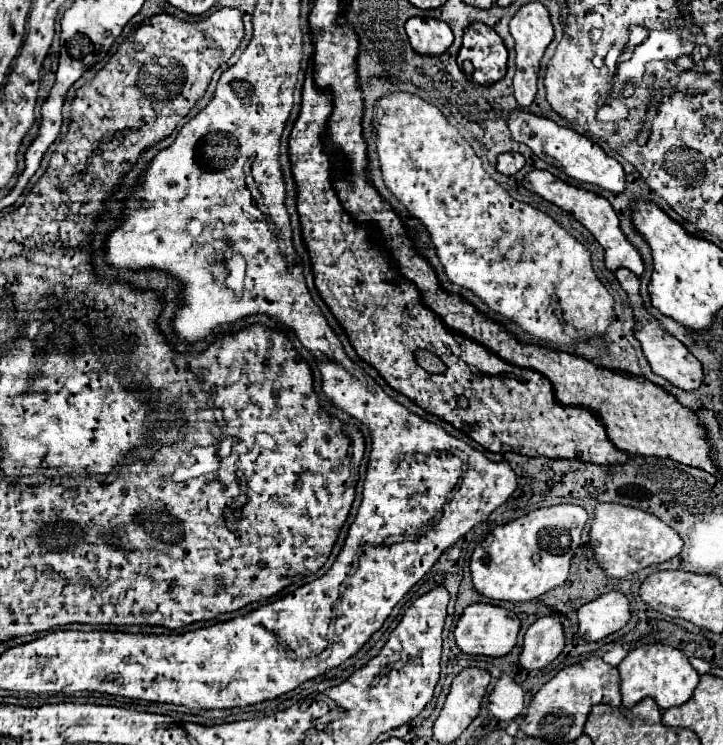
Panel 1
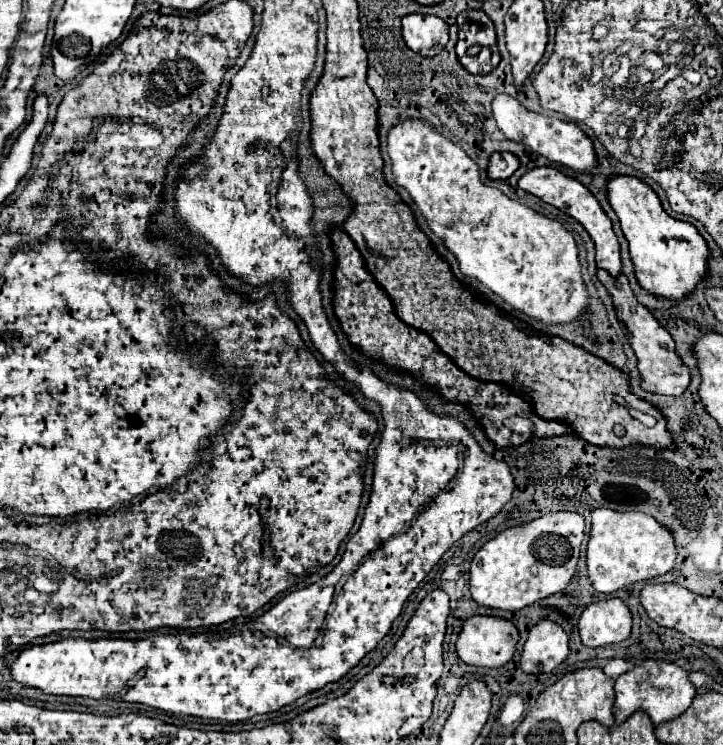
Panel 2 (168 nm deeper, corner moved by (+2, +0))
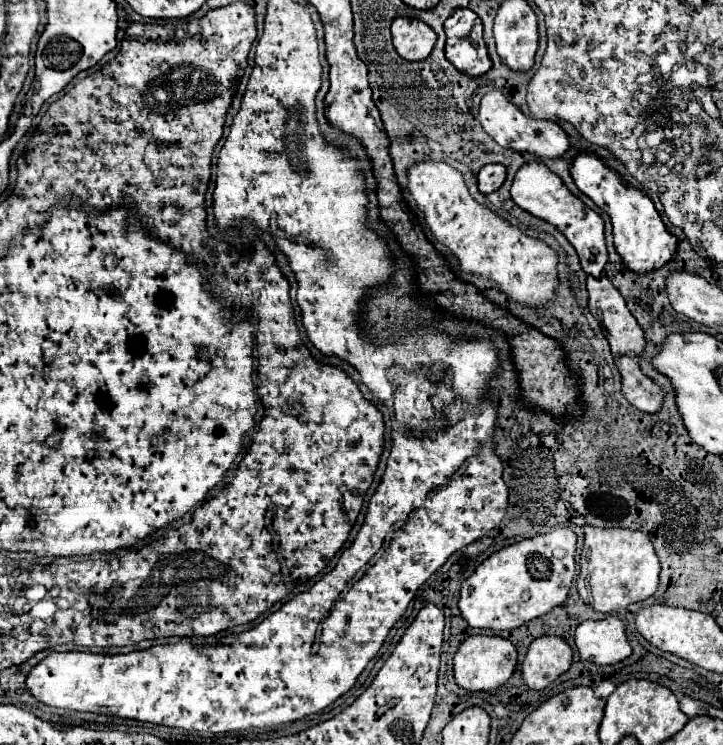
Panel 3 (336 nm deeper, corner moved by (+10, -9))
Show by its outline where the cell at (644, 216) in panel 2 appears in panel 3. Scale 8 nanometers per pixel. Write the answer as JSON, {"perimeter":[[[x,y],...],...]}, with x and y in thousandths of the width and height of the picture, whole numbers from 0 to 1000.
{"perimeter":[[[802,205],[794,211],[788,221],[791,240],[797,251],[813,262],[833,283],[844,289],[846,297],[846,313],[849,313],[849,329],[858,340],[863,356],[874,361],[877,366],[893,366],[902,361],[916,358],[927,350],[927,345],[935,342],[935,318],[921,310],[921,302],[916,299],[905,272],[891,262],[885,254],[869,248],[855,230],[844,227],[827,208]]]}

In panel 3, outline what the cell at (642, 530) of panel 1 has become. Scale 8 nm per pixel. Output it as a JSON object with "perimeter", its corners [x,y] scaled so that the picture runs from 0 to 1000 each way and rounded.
{"perimeter":[[[808,707],[808,734],[797,788],[805,807],[822,815],[822,820],[849,826],[866,820],[871,809],[902,801],[910,791],[910,769],[913,753],[899,723],[888,713]]]}

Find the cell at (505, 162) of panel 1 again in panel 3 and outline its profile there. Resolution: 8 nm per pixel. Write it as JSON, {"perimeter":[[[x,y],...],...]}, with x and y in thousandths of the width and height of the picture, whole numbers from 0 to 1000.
{"perimeter":[[[669,221],[661,232],[661,254],[664,259],[675,262],[675,259],[683,259],[694,251],[700,240],[700,224],[697,221]]]}

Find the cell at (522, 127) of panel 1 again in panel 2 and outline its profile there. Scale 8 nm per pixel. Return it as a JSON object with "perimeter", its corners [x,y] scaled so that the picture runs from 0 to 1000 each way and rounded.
{"perimeter":[[[689,126],[683,132],[680,150],[683,150],[689,172],[697,177],[697,183],[703,188],[725,193],[736,204],[758,212],[761,217],[777,220],[777,223],[783,223],[783,226],[788,226],[794,231],[813,234],[822,226],[827,226],[827,209],[822,204],[822,193],[819,193],[819,188],[797,166],[777,164],[772,158],[761,158],[761,156],[750,156],[750,153],[733,150],[714,132],[708,132],[703,126]]]}

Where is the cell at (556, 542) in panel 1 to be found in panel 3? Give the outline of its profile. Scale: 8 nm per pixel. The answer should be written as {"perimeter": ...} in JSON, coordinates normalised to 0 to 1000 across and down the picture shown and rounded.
{"perimeter":[[[786,707],[692,737],[661,758],[658,766],[639,783],[633,804],[639,831],[658,844],[708,847],[728,834],[755,826],[786,801],[786,791],[797,769],[794,745],[797,715]]]}

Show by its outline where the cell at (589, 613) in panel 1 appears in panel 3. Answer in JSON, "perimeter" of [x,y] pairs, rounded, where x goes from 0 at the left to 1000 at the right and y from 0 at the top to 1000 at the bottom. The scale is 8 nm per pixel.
{"perimeter":[[[841,826],[830,834],[802,836],[794,860],[802,879],[824,893],[849,893],[874,879],[863,839],[849,826]]]}

